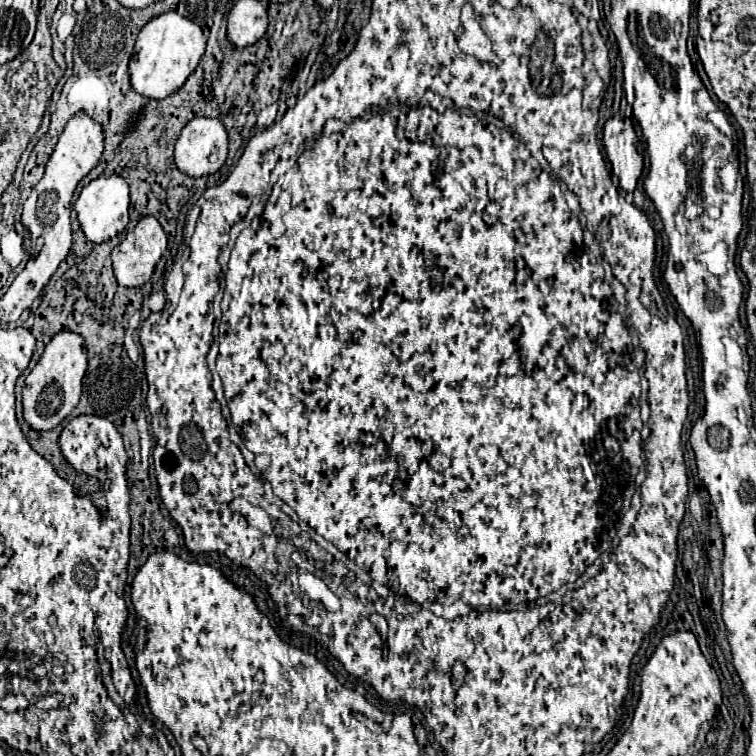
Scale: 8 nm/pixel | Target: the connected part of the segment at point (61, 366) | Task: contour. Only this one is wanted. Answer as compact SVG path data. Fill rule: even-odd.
M69 330L55 334L45 346L45 352L39 358L37 366L25 378L23 416L33 430L51 430L65 416L71 414L71 410L77 406L81 396L85 370L87 370L87 352L83 346L83 338Z

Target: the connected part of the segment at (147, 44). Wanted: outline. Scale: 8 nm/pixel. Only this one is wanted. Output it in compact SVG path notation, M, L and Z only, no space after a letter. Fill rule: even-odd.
M163 12L155 18L151 18L139 32L135 50L129 62L129 74L131 74L131 86L135 92L147 96L147 98L167 98L169 94L177 92L189 74L197 68L203 52L205 52L205 34L203 30L189 18L181 16L179 12Z

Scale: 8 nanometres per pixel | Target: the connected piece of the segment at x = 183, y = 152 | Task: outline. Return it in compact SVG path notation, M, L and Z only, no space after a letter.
M193 118L179 134L175 144L175 164L183 174L207 176L217 172L227 158L227 132L217 118Z

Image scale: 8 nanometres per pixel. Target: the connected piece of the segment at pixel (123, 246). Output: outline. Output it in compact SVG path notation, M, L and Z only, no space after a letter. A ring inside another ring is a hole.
M153 216L141 218L135 224L135 228L131 232L127 232L123 242L111 250L113 272L115 272L119 286L143 286L151 278L153 268L159 262L165 248L167 248L167 236L165 236L161 224L157 222L157 218L153 218Z

